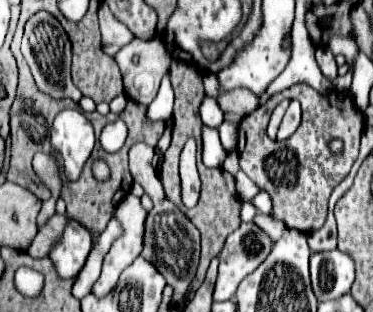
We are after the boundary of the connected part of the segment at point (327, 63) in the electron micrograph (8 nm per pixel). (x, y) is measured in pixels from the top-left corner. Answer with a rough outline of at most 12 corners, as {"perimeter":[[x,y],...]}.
{"perimeter":[[317,47],[317,63],[325,77],[337,77],[329,47]]}

